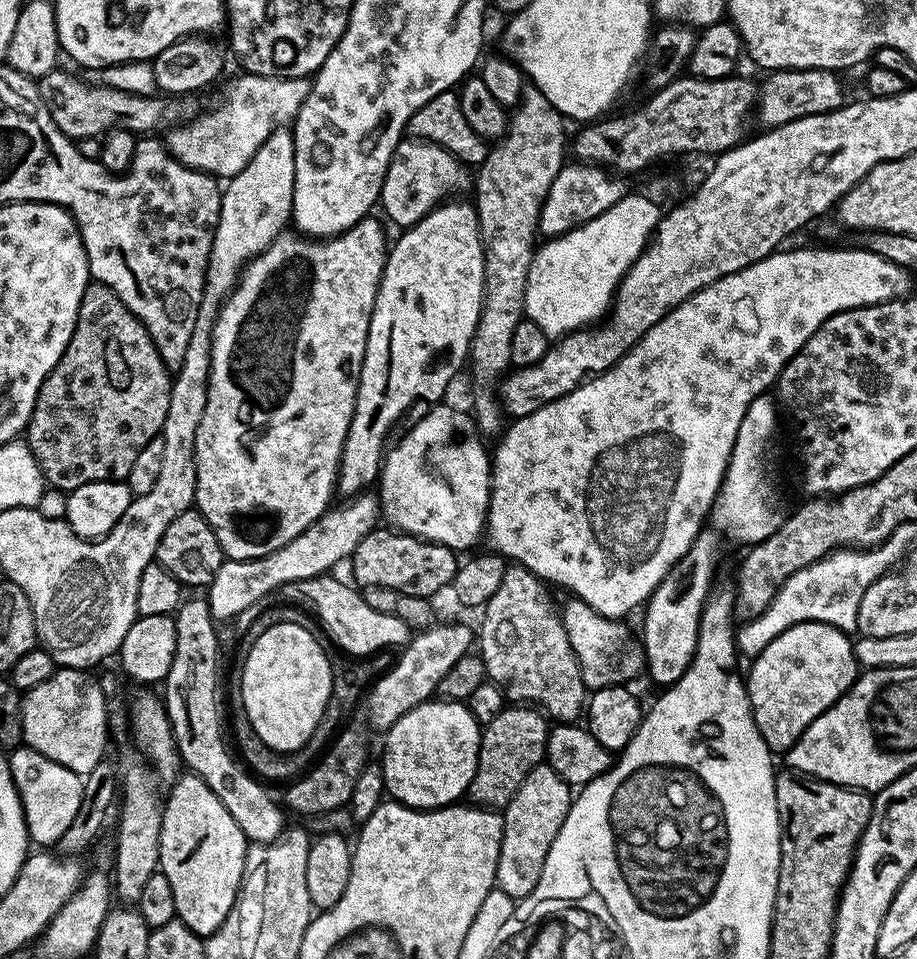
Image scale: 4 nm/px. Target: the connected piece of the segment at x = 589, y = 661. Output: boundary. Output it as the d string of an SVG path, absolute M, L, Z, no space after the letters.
M568 598L560 612L560 621L566 626L566 638L570 638L570 646L574 646L574 654L578 658L580 673L584 679L585 689L595 690L607 688L609 684L623 685L632 682L636 675L641 675L646 661L639 643L628 637L628 628L623 619L611 620L609 616L598 614L586 602Z

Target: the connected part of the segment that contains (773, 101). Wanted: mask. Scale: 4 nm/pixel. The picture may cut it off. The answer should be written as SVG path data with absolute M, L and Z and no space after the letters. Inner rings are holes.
M777 68L769 71L768 76L758 84L755 115L760 116L765 129L782 126L794 122L795 119L807 115L826 114L843 108L846 103L844 88L835 71L830 68Z

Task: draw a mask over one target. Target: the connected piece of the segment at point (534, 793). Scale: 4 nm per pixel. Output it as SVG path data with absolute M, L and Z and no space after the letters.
M541 762L534 766L534 770L530 770L530 774L526 774L526 782L518 786L518 794L514 794L514 798L510 798L502 810L504 829L495 887L510 894L512 900L525 900L534 886L538 886L538 878L542 878L542 866L546 866L546 854L550 854L550 846L554 846L554 838L558 838L562 822L566 822L573 799L574 792L570 785L547 762Z

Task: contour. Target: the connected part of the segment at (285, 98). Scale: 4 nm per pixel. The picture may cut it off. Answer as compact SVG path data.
M240 74L236 84L225 90L224 101L217 108L201 116L193 115L187 122L173 127L167 133L168 151L187 168L197 168L217 178L237 176L246 162L258 154L258 146L262 146L262 142L266 142L272 132L295 121L302 102L308 96L309 87L307 79L287 80L277 76Z

